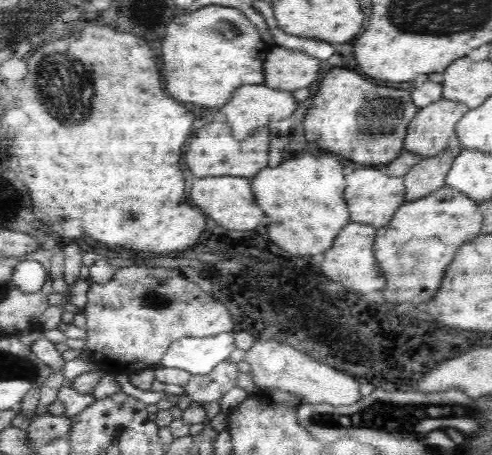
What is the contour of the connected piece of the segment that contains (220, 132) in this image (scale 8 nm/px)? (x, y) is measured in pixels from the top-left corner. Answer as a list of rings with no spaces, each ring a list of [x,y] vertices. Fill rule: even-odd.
[[[214,122],[208,124],[204,130],[196,132],[194,142],[188,142],[186,152],[184,152],[184,164],[188,166],[192,176],[204,178],[204,176],[216,176],[216,174],[232,174],[232,176],[252,176],[260,166],[268,164],[268,146],[270,142],[270,130],[267,126],[260,126],[244,138],[244,140],[234,139],[230,133],[228,125],[224,122]]]

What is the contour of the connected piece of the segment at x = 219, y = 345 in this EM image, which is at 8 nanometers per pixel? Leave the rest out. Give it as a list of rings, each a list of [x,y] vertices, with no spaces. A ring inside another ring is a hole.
[[[232,333],[200,336],[182,335],[168,345],[168,348],[160,357],[159,362],[162,366],[181,368],[192,374],[206,374],[219,362],[226,360],[234,348],[234,338],[232,337]]]

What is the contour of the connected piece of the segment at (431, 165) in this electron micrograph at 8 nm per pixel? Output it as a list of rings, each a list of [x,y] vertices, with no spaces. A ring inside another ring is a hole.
[[[458,138],[449,139],[448,146],[437,156],[426,157],[410,165],[401,176],[404,182],[404,200],[415,201],[445,187],[445,176],[452,161],[462,151]]]

